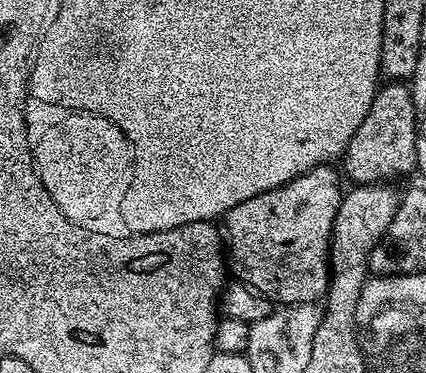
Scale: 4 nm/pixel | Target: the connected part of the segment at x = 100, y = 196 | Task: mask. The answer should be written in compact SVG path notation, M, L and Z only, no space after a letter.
M31 88L26 95L26 143L28 151L34 157L34 169L38 172L38 178L40 183L44 183L44 187L48 191L48 195L52 195L52 199L56 203L56 207L60 207L62 214L72 223L76 223L76 227L84 227L84 231L92 231L96 235L108 235L109 237L120 237L123 239L129 239L137 236L131 225L131 220L128 219L128 213L123 211L110 211L106 207L106 189L108 193L112 191L112 197L116 193L116 199L118 195L122 193L124 197L120 199L127 199L127 193L130 192L132 186L134 186L135 177L138 177L138 164L140 164L140 158L137 156L137 145L135 145L134 137L131 133L126 133L126 128L123 125L119 125L118 120L115 117L106 117L106 114L102 114L98 109L88 109L83 105L74 105L64 103L63 101L45 101L45 99L39 99L37 91Z

